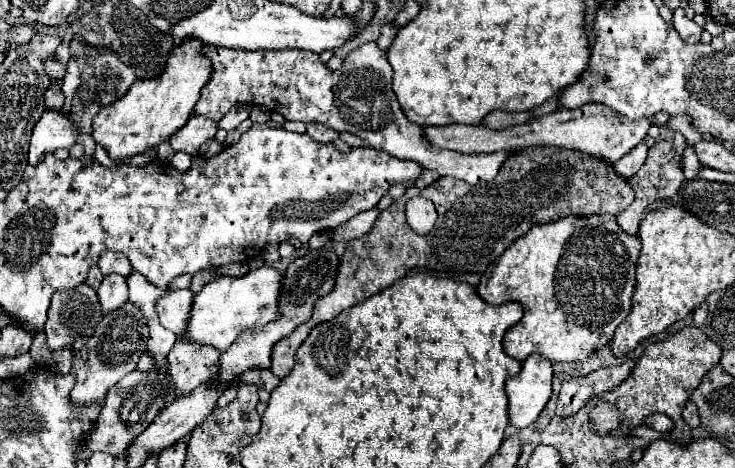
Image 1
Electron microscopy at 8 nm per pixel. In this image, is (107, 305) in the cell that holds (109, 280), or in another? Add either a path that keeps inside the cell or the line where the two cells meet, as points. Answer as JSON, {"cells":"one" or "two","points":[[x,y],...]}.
{"cells":"one","points":[[106,293]]}

